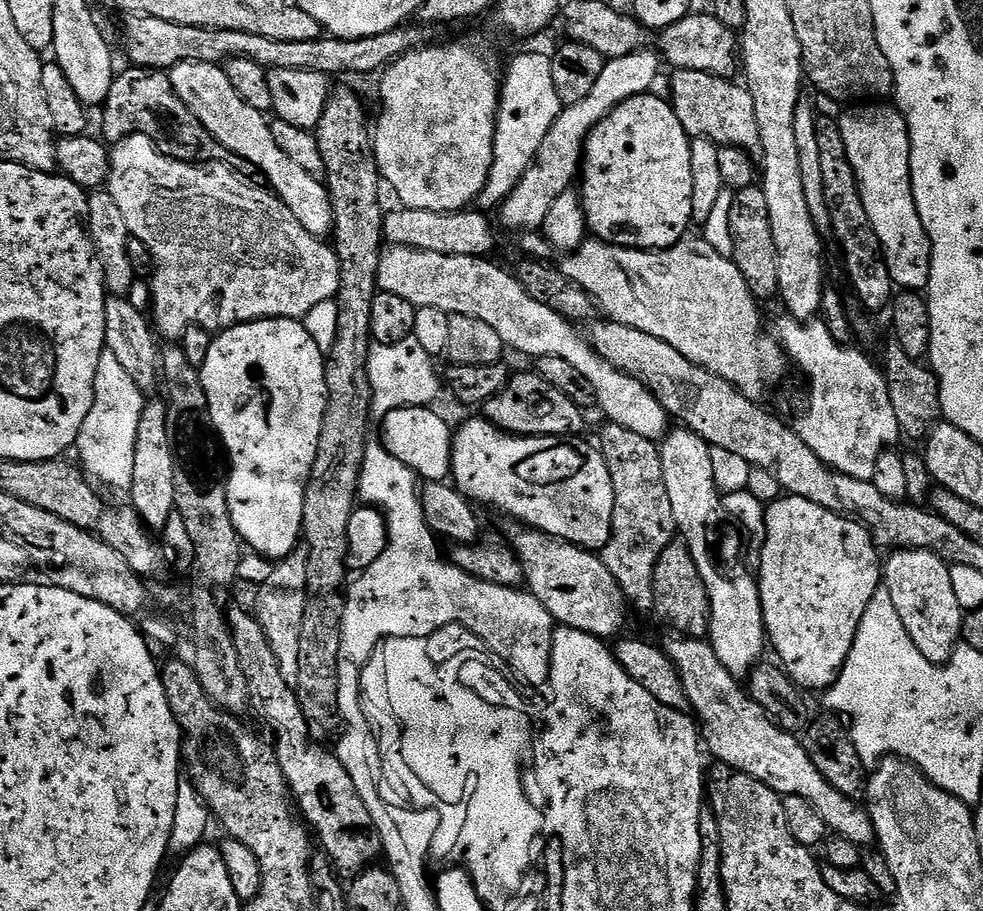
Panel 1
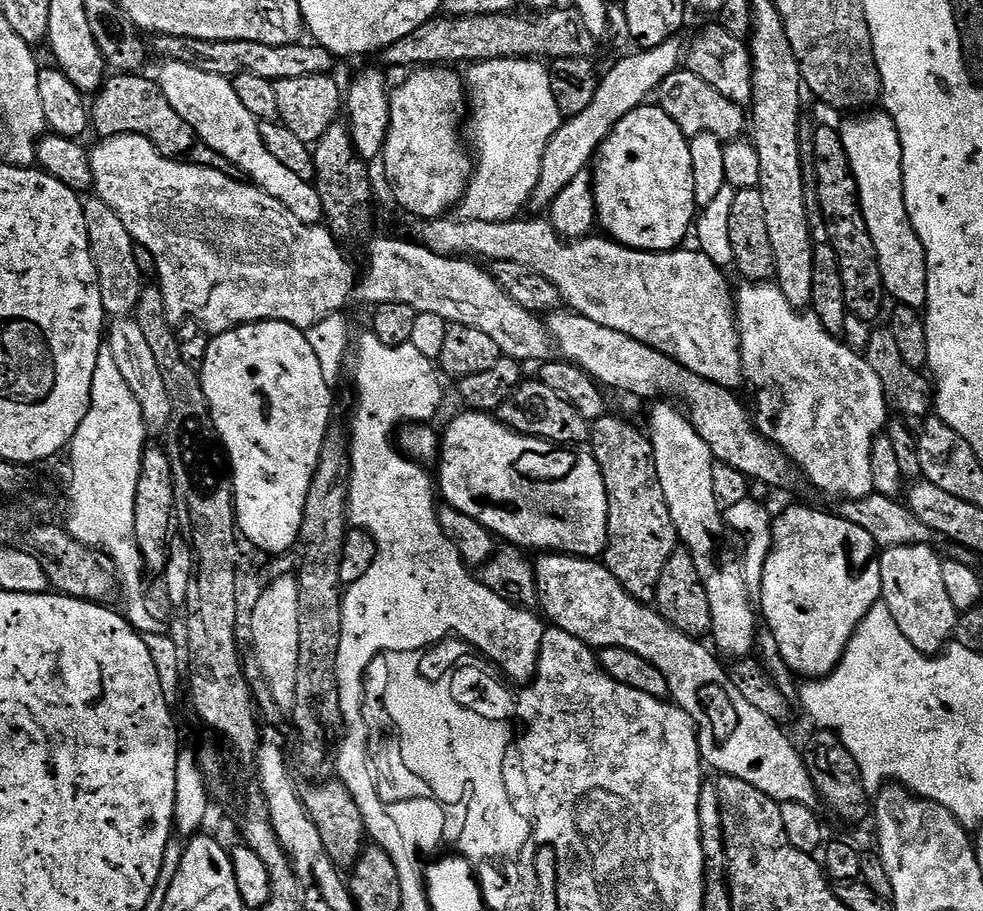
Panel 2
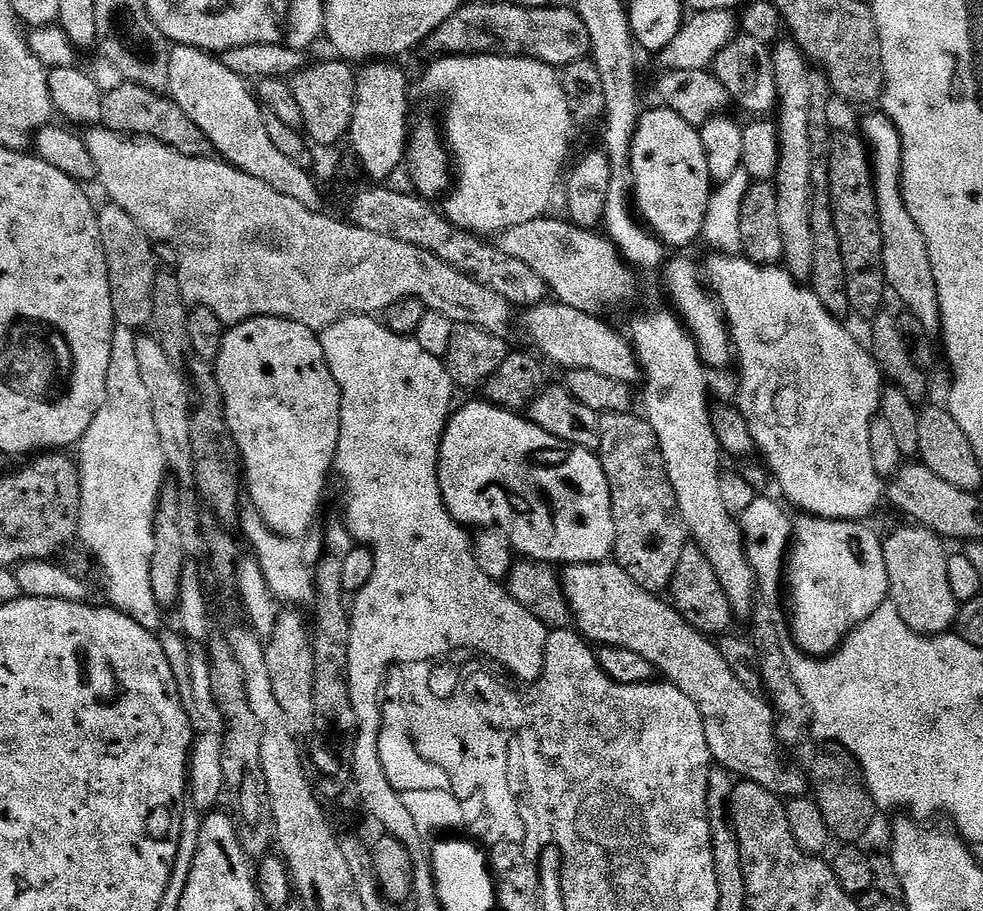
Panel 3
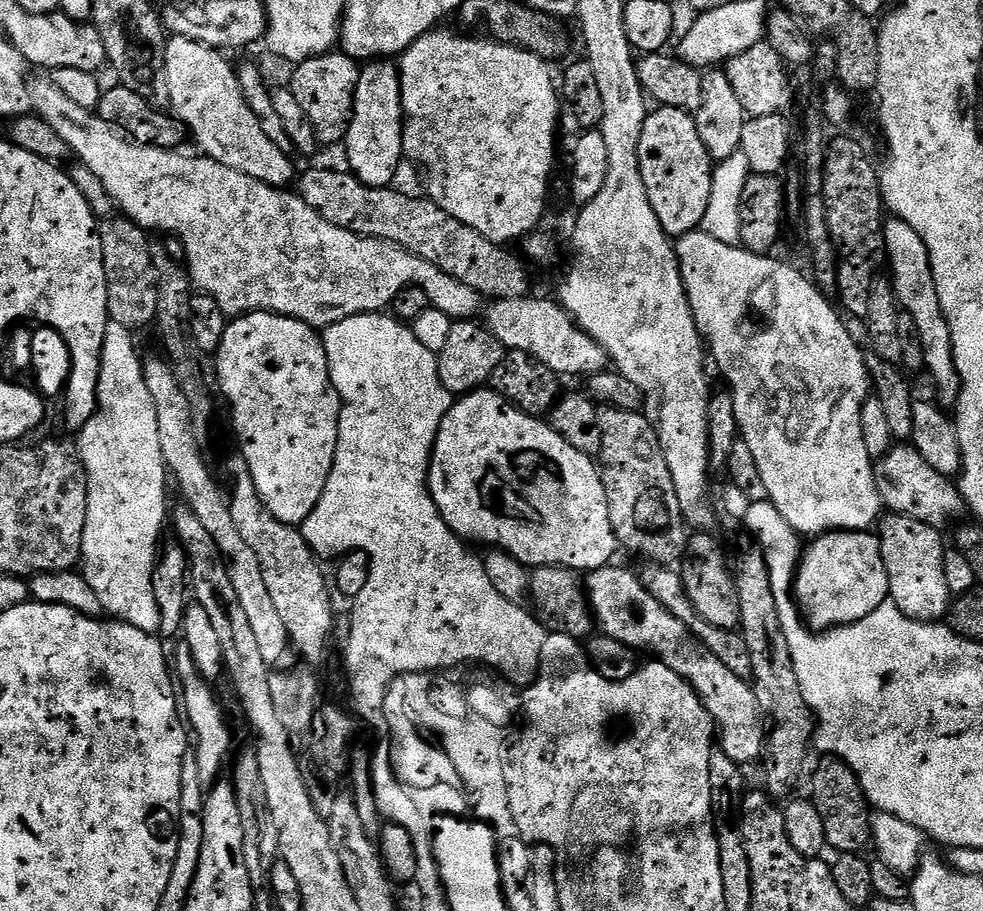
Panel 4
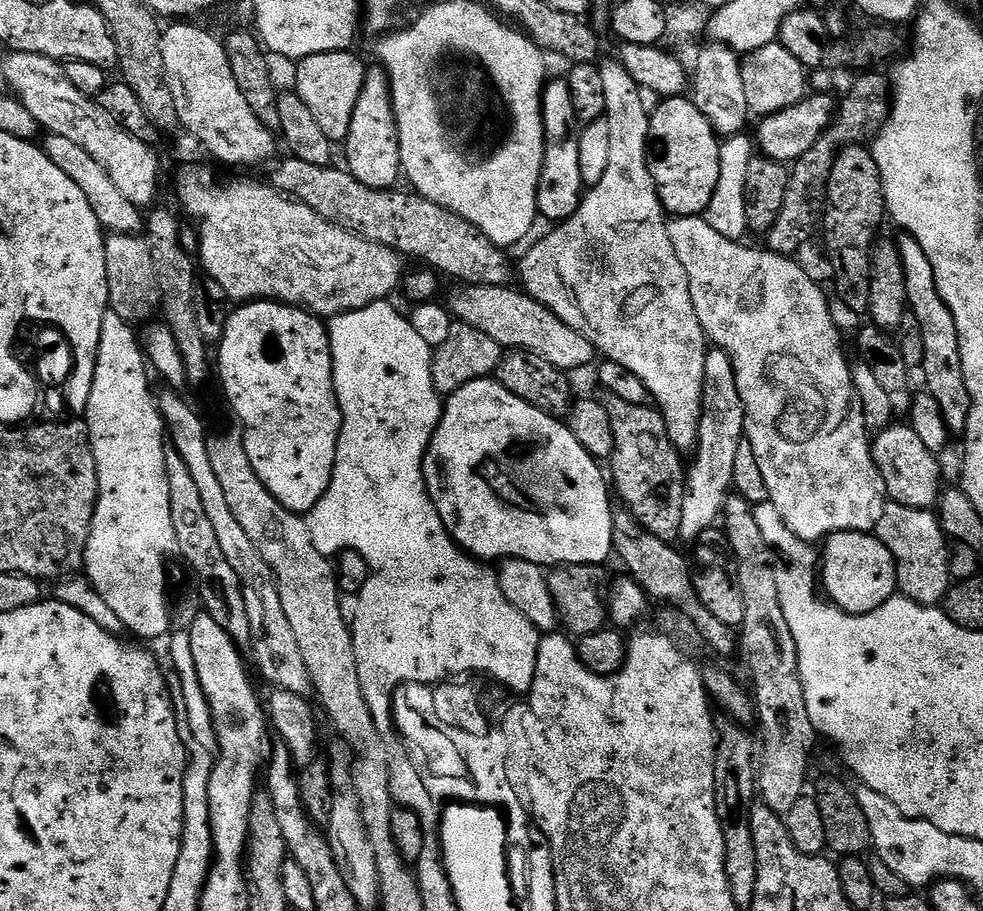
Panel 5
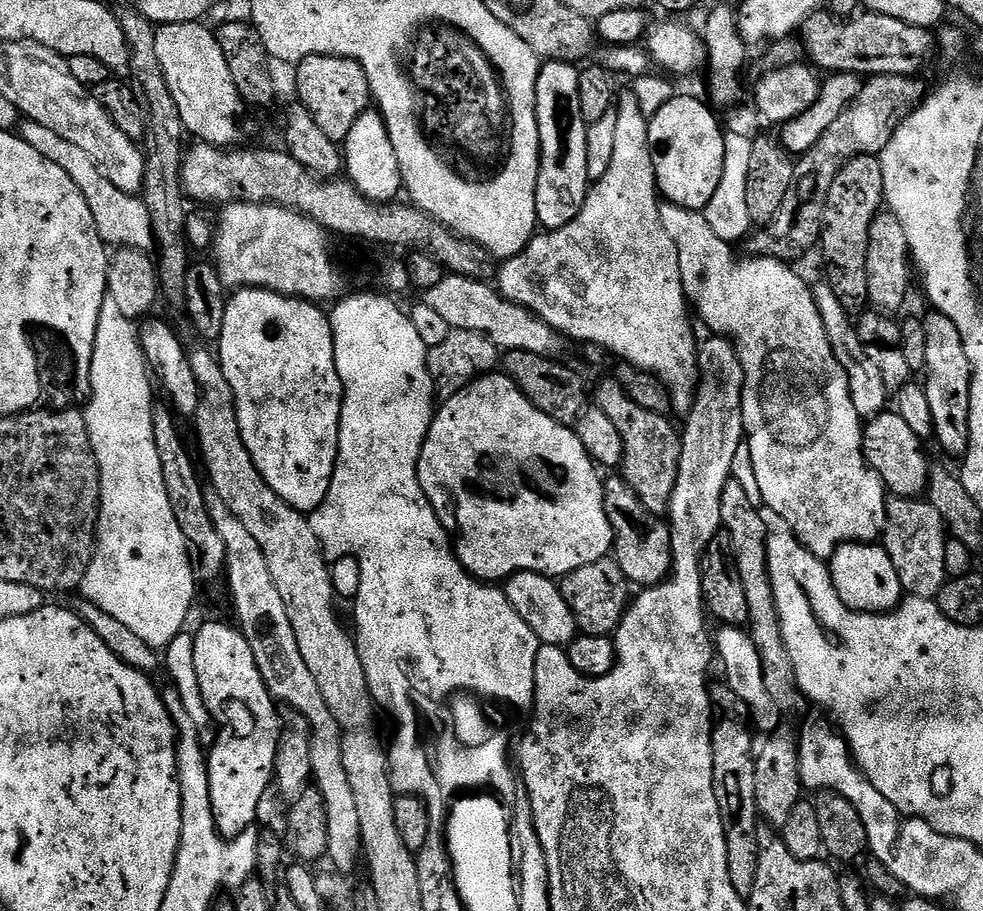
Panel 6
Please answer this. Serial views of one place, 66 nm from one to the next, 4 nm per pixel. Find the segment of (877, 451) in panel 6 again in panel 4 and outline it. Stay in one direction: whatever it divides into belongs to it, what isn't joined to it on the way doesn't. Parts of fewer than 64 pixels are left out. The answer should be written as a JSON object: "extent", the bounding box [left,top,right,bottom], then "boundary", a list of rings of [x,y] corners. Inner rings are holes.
{"extent":[874,446,965,530],"boundary":[[[893,446],[875,461],[874,467],[880,502],[889,513],[926,522],[926,526],[937,530],[944,530],[951,520],[959,521],[959,516],[965,515],[964,495],[959,487],[949,477],[938,474],[916,448]]]}

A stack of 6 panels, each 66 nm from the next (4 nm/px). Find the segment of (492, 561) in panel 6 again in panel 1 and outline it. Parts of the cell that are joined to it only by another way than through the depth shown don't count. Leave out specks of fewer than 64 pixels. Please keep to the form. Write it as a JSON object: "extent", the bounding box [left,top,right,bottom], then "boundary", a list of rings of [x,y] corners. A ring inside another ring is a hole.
{"extent":[450,418,614,550],"boundary":[[[487,418],[480,420],[468,420],[459,429],[455,429],[452,437],[452,459],[450,461],[450,476],[454,481],[455,488],[467,496],[469,500],[477,505],[489,504],[492,508],[497,508],[500,512],[509,512],[513,521],[521,525],[535,528],[537,532],[545,532],[551,536],[557,536],[559,540],[564,540],[567,544],[577,544],[579,548],[589,550],[602,550],[608,545],[608,539],[612,533],[612,515],[614,514],[614,486],[610,478],[610,470],[604,461],[604,455],[601,454],[599,447],[588,444],[579,444],[581,441],[576,438],[561,438],[558,436],[518,436],[504,431],[502,428],[491,424]]]}

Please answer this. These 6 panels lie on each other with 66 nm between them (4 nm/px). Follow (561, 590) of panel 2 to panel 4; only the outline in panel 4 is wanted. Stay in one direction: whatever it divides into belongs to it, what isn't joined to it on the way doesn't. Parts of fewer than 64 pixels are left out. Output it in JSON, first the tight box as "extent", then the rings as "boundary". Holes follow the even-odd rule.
{"extent":[586,567,766,766],"boundary":[[[616,567],[599,568],[586,576],[586,599],[599,631],[610,638],[618,638],[618,642],[641,653],[653,652],[656,655],[653,657],[659,663],[670,666],[683,680],[687,680],[689,686],[698,694],[702,706],[706,706],[706,710],[712,715],[712,722],[718,733],[719,751],[741,766],[749,766],[748,764],[754,763],[755,760],[757,763],[766,751],[766,720],[760,711],[760,703],[751,683],[738,678],[738,674],[733,674],[723,662],[718,662],[718,658],[714,658],[714,654],[710,654],[710,650],[706,650],[706,646],[702,646],[699,640],[693,637],[688,627],[678,622],[678,618],[674,618],[674,614],[663,608],[658,598],[654,598],[654,594],[650,594],[646,586],[642,586],[635,571]]]}

